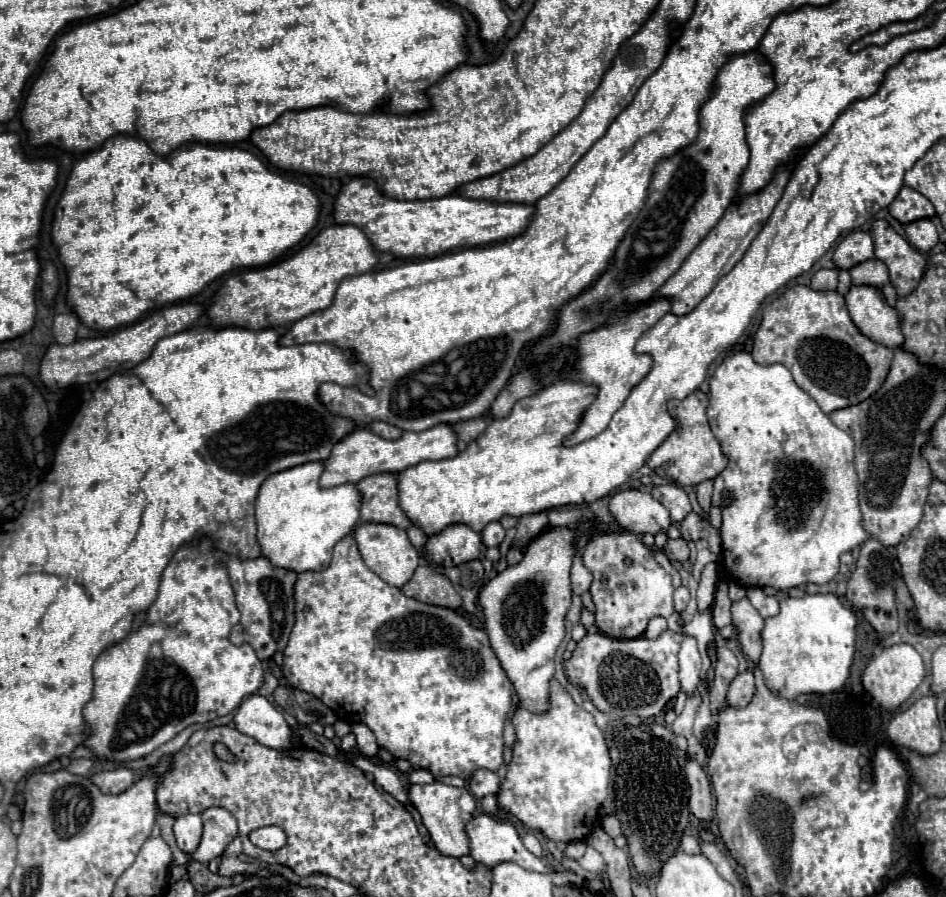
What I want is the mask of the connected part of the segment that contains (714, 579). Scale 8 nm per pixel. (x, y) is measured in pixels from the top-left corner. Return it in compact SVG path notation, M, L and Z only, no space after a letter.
M708 563L702 571L700 587L698 587L698 611L704 613L712 607L714 603L714 593L716 593L716 583L718 583L718 569L716 563Z

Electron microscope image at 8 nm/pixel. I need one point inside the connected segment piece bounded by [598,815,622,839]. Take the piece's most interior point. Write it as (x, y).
(610, 824)

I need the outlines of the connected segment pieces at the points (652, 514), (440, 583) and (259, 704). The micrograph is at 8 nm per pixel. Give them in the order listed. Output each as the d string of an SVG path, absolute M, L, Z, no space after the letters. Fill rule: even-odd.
M638 489L616 493L610 499L610 513L622 529L638 535L656 535L660 531L668 531L672 525L668 509L650 493Z
M424 561L414 571L412 579L402 587L402 593L422 603L440 605L448 609L458 609L462 605L462 597L454 591L450 579L426 565Z
M254 693L244 699L234 715L236 729L248 737L254 737L258 743L270 749L288 749L292 747L292 731L284 721L282 713L262 695Z

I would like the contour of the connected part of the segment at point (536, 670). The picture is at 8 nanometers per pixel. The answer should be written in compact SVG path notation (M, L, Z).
M552 527L542 531L538 537L534 537L528 543L528 547L524 549L524 559L518 565L506 567L482 589L480 605L484 611L484 625L486 625L486 633L490 637L492 649L496 651L508 679L512 681L520 697L520 705L534 713L542 713L548 709L548 681L554 675L554 655L558 645L564 639L564 631L566 631L564 621L572 605L570 567L576 555L576 541L578 541L578 533L568 527Z

